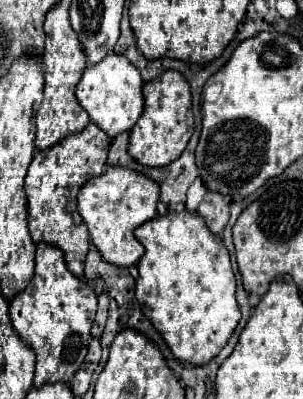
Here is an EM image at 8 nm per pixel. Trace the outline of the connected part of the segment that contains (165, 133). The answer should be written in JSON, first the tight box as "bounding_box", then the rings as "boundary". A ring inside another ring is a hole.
{"bounding_box":[129,71,193,167],"boundary":[[[165,71],[161,77],[145,83],[143,87],[145,111],[129,133],[129,155],[149,167],[165,167],[179,159],[187,141],[193,133],[193,111],[191,111],[191,89],[179,71]]]}

